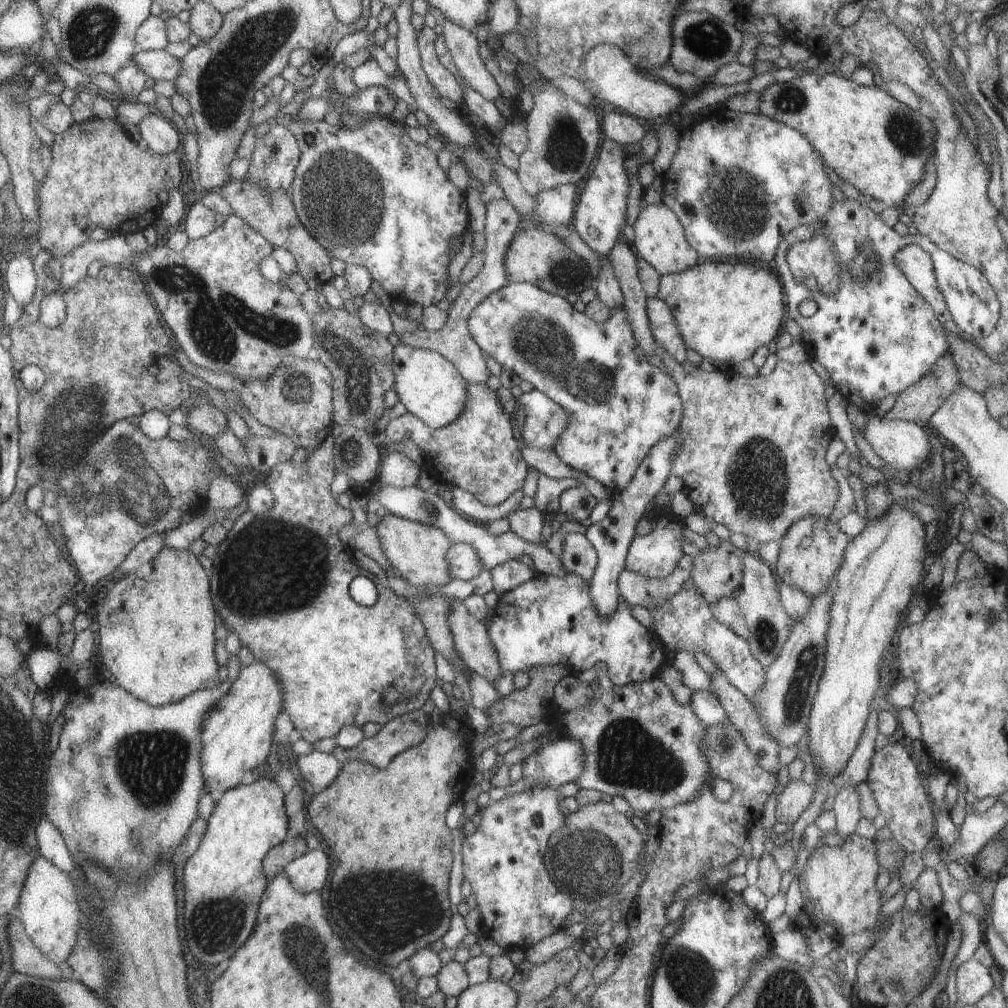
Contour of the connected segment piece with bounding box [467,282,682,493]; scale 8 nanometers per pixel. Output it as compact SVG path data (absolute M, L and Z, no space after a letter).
M526 282L507 283L505 286L499 288L499 290L494 290L491 294L488 294L475 308L473 308L473 310L471 310L471 312L469 312L467 330L469 331L471 340L473 340L475 344L478 344L478 347L485 356L493 358L501 368L507 368L513 371L521 380L529 382L533 389L538 390L541 394L544 394L547 398L550 398L565 410L567 416L569 416L569 422L567 422L567 426L559 432L559 436L557 436L557 440L555 440L555 446L553 446L554 453L557 455L557 458L564 464L567 464L569 468L573 468L602 484L607 492L619 492L623 486L627 486L633 472L637 470L639 462L641 462L642 458L648 453L651 446L659 442L661 438L672 435L678 427L682 417L682 404L677 394L677 387L673 379L667 373L664 373L659 367L654 367L647 362L643 351L637 346L637 342L633 340L633 334L631 334L631 328L629 328L629 322L627 322L627 314L625 314L624 308L610 310L609 318L607 318L605 322L599 324L594 320L589 320L585 314L577 312L572 307L572 304L560 296L553 296Z

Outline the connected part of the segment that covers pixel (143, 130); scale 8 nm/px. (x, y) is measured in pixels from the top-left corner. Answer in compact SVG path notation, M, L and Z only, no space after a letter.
M150 110L136 124L141 140L145 141L148 149L159 156L165 156L175 150L180 150L181 135L173 122L163 115Z

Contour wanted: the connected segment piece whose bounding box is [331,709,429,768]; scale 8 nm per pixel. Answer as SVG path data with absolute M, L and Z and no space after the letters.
M415 709L403 716L395 716L391 718L387 724L380 726L379 731L369 738L364 738L350 749L343 749L339 746L335 746L331 751L331 754L335 756L335 760L344 763L346 760L360 760L361 762L367 762L367 764L373 764L377 768L385 768L391 758L395 754L404 751L405 749L411 748L412 746L417 746L423 738L425 738L425 728L427 728L427 722L429 721L429 714L422 712L421 709Z

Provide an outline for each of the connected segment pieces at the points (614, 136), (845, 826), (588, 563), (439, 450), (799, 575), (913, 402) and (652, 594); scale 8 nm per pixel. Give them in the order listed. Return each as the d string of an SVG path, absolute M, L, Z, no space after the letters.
M619 112L603 113L599 121L605 138L617 142L621 147L640 142L647 131L644 123Z
M855 785L845 786L832 794L834 796L832 811L836 818L833 832L845 840L848 834L855 832L855 826L862 817L859 810L859 796L857 796Z
M565 534L562 544L561 566L589 581L597 564L597 554L584 534Z
M473 383L465 386L465 392L461 414L447 426L429 428L419 418L405 411L403 415L389 419L384 434L386 441L391 444L411 440L422 451L422 456L429 456L431 466L435 466L435 478L443 480L445 486L463 488L483 506L495 506L515 490L521 490L528 466L517 448L509 414L501 408L495 391L486 384Z
M807 514L791 524L778 542L779 554L775 560L774 573L783 584L795 586L799 592L813 598L829 588L831 580L836 576L849 538L839 530L837 523L833 524L826 517Z
M941 354L933 366L929 368L927 374L923 374L917 382L906 386L901 392L896 394L894 404L882 418L887 420L917 421L927 423L928 418L949 398L952 390L960 383L958 371L952 360L952 354Z
M687 555L681 556L675 566L675 570L671 572L667 578L655 579L647 578L641 574L628 571L621 571L617 579L618 595L625 602L629 602L632 606L638 604L645 608L655 608L659 604L663 604L667 598L671 598L675 593L681 592L681 584L691 576L691 557Z

